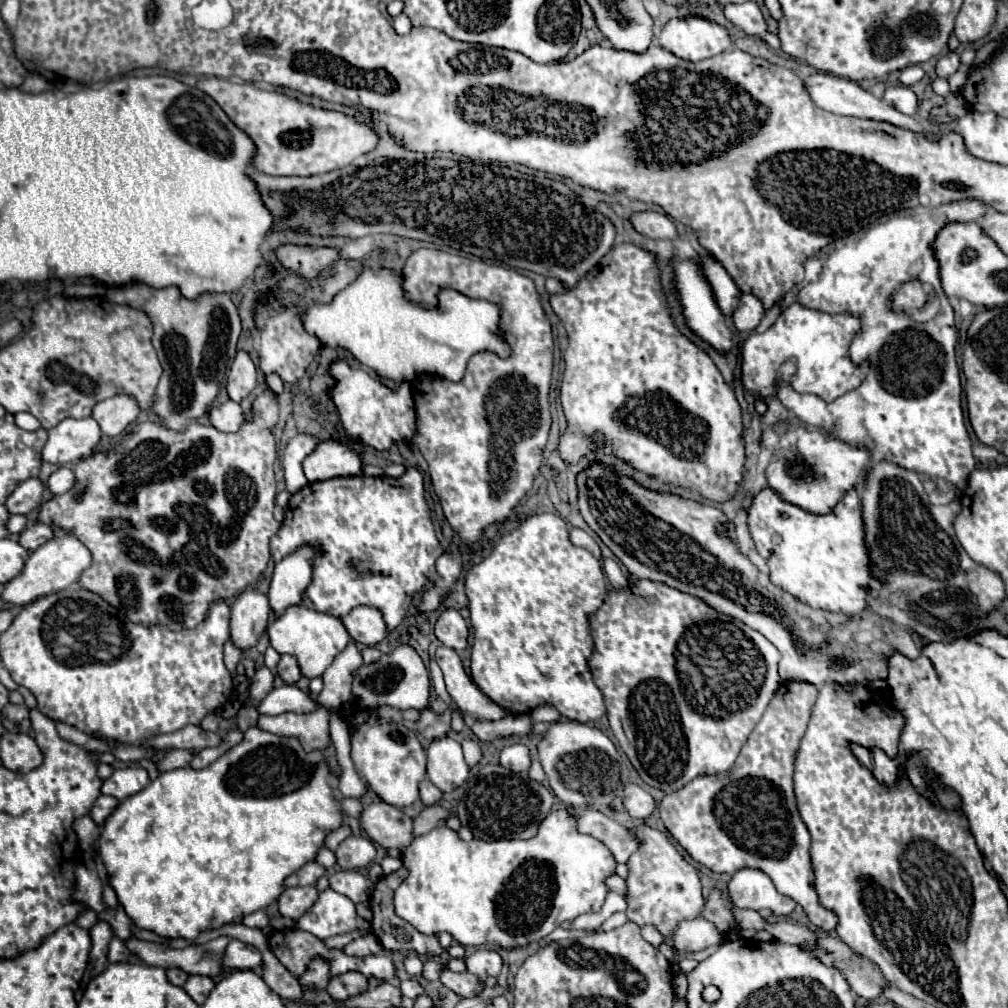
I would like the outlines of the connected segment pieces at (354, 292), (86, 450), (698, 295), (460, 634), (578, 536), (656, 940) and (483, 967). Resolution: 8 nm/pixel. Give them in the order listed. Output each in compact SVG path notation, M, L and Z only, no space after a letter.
M364 268L364 272L342 292L338 292L330 304L312 304L310 308L306 308L304 328L310 334L316 334L326 346L348 348L364 366L376 370L380 376L392 378L394 382L412 380L414 374L436 374L456 382L464 376L466 364L472 354L482 350L492 350L498 356L510 354L510 348L502 340L502 334L498 330L496 304L490 304L486 300L470 300L454 290L442 290L438 298L440 298L438 308L434 310L418 308L404 300L400 278L394 272L382 268L378 274L374 274L370 268Z
M94 418L62 420L48 430L48 442L42 448L42 460L62 466L90 456L100 442L102 432Z
M686 258L686 260L674 260L674 272L676 272L676 290L680 294L680 302L684 306L684 316L686 316L686 324L706 342L710 342L716 350L730 350L732 348L732 332L726 326L726 318L724 314L718 310L714 294L706 282L706 278L702 276L702 270L698 266L696 260Z
M444 610L436 622L434 632L444 646L456 652L462 652L468 646L468 628L458 610Z
M572 528L572 530L570 530L570 542L572 542L574 546L580 546L580 548L592 552L594 558L598 558L598 560L602 558L602 552L600 552L598 544L596 544L584 530L580 530L580 528Z
M650 926L642 928L642 938L644 938L646 942L650 942L654 948L660 948L662 942L664 942L664 936L662 936L656 928L650 928Z
M476 950L466 958L468 972L476 974L480 980L488 976L498 976L502 968L502 956L496 950Z

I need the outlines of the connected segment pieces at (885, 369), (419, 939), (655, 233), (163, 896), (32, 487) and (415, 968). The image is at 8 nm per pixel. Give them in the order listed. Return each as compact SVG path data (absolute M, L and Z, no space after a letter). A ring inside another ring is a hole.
M978 200L944 204L942 208L934 208L924 214L919 213L918 210L916 214L912 214L912 209L908 209L896 212L892 216L882 216L868 228L838 238L834 252L824 262L820 280L804 286L796 300L808 308L822 310L828 314L844 312L844 314L860 316L862 330L850 346L850 358L856 364L860 364L862 360L870 360L870 372L854 392L848 392L846 396L840 396L830 404L818 400L818 396L798 394L788 384L778 386L778 398L784 404L784 408L790 410L796 418L800 418L804 424L820 428L822 432L830 434L832 438L844 444L852 444L868 450L874 462L892 462L906 470L926 474L928 478L946 480L960 492L966 488L968 476L976 468L976 458L972 456L972 442L966 432L962 406L960 406L962 388L960 388L960 372L954 358L954 346L956 346L954 310L946 294L942 292L940 278L938 278L938 262L930 252L930 244L938 234L938 228L942 228L942 224L948 224L950 220L962 220L962 222L980 220L986 214L986 210L988 208L984 204L978 204ZM914 278L932 284L940 300L940 312L936 314L936 318L924 324L918 324L904 314L892 314L892 310L886 306L890 294L906 280L914 280Z
M394 872L394 874L390 874L390 876L384 876L384 878L376 884L374 894L372 894L372 898L370 898L370 910L372 910L372 914L374 914L374 918L372 918L372 932L378 936L380 944L382 944L386 950L392 950L392 952L404 950L404 952L416 952L416 954L420 954L420 956L438 956L438 954L442 952L442 948L440 948L440 944L438 944L438 938L436 938L436 936L426 936L426 934L418 932L414 926L410 926L408 922L400 920L400 918L396 916L396 912L394 912L392 894L394 894L396 886L398 886L402 880L404 880L404 876L402 876L400 872Z
M646 210L646 212L634 212L630 216L630 224L636 232L640 232L646 238L670 238L674 240L678 236L674 222L660 212Z
M260 728L246 730L244 740L240 744L226 750L216 762L212 762L210 766L206 766L202 770L178 768L178 770L162 772L144 790L122 800L112 810L112 814L106 818L102 832L98 836L98 854L106 866L108 884L114 888L120 906L124 908L128 918L138 928L152 930L164 938L184 938L184 940L196 940L202 932L206 932L210 928L220 928L228 922L242 922L242 918L246 914L264 910L268 904L272 904L282 894L284 878L288 874L296 872L302 864L314 860L324 838L332 830L340 828L340 824L342 824L342 812L338 810L338 802L332 794L332 788L328 786L328 776L330 776L330 768L328 768L326 756L322 752L304 752L304 748L300 746L300 742L296 738L282 738L282 736L264 732Z
M28 478L22 482L6 500L6 508L10 514L28 514L36 506L42 504L42 482L38 478Z
M408 956L406 962L404 962L404 968L412 978L420 978L422 972L424 972L424 964L422 964L422 960L418 956Z

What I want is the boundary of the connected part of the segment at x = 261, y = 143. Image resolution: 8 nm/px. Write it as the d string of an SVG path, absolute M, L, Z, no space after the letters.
M208 78L208 80L198 80L196 84L202 92L206 92L210 98L216 100L216 104L228 114L228 118L244 130L254 146L256 152L252 156L252 166L264 174L272 176L312 176L312 174L324 174L334 168L344 168L348 166L354 158L372 152L378 146L378 134L374 128L370 128L364 122L358 122L354 116L338 112L338 110L324 110L316 108L304 102L298 102L296 98L290 98L282 92L268 92L254 88L250 84L232 84L228 80L218 80L218 78Z

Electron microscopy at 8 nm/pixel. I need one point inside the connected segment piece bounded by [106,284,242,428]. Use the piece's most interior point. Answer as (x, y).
(192, 337)

